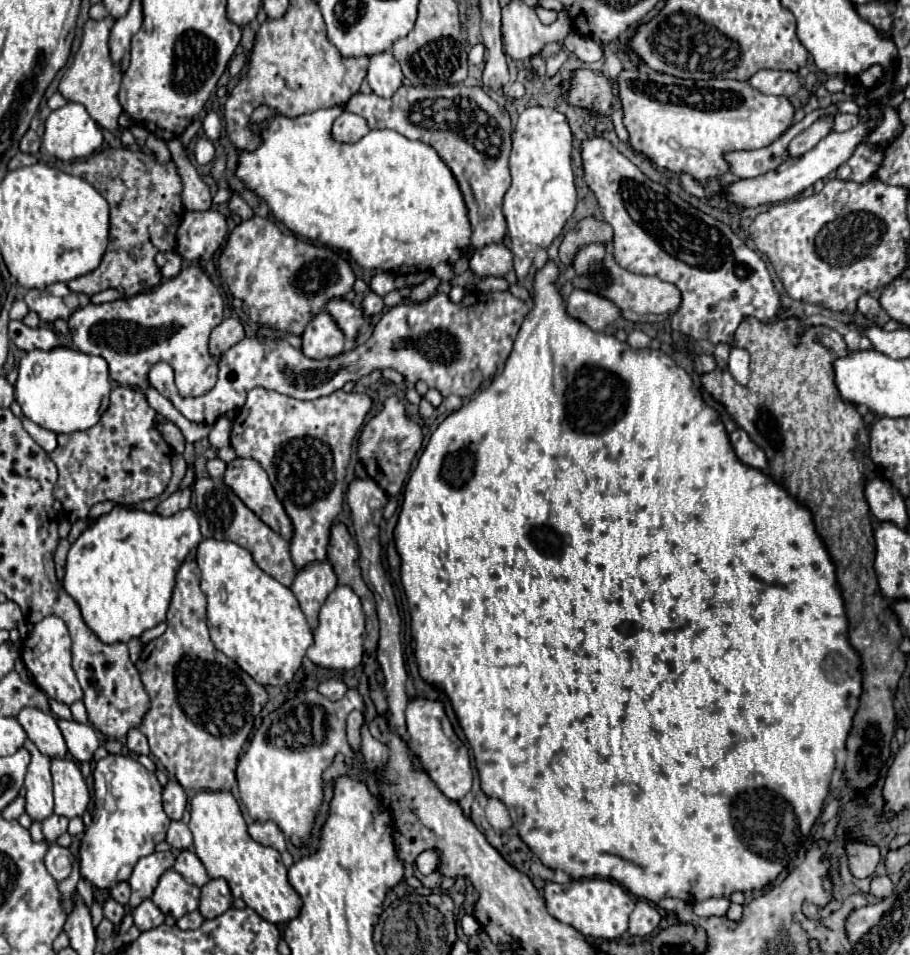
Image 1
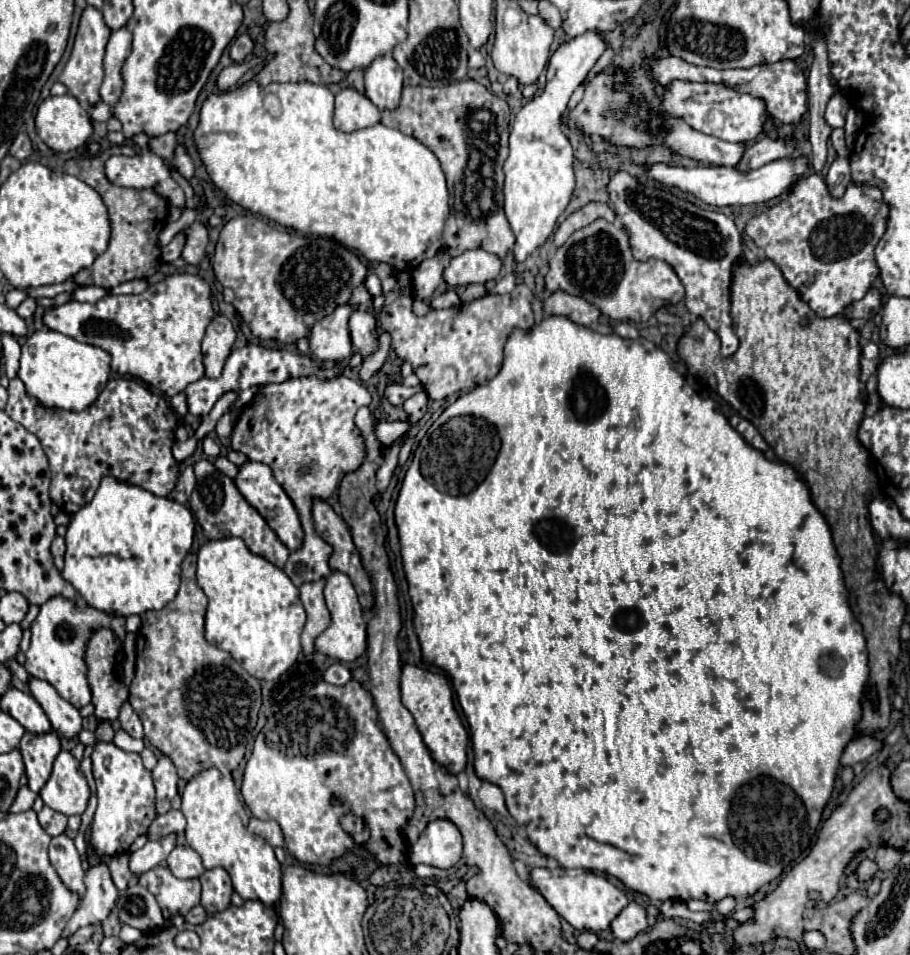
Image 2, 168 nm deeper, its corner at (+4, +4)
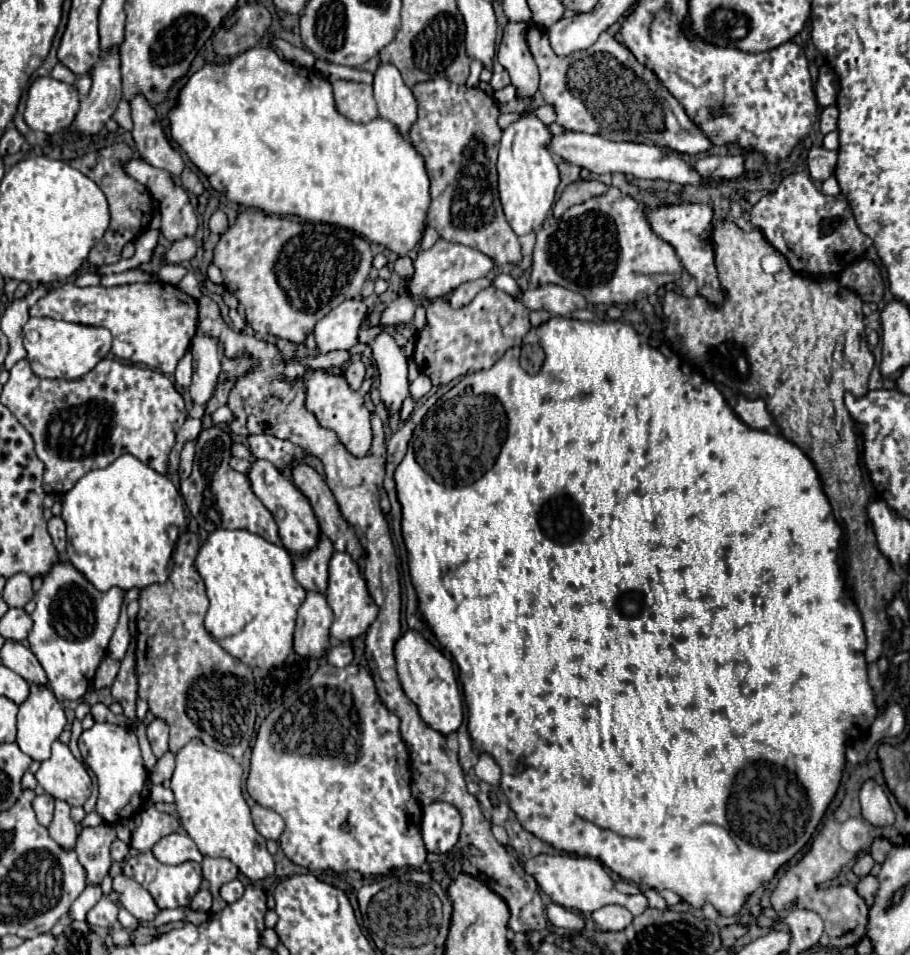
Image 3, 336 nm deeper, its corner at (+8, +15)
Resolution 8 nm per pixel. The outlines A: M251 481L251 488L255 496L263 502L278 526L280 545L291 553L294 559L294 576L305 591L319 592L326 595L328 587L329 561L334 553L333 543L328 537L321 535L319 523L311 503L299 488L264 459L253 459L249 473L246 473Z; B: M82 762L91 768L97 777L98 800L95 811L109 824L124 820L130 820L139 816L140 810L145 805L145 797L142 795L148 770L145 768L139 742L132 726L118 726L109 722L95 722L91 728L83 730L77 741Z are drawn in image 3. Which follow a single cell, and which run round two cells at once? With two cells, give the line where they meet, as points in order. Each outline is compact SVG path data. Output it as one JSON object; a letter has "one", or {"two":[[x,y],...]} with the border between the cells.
{"A":{"two":[[321,535],[313,548],[295,558]]},"B":"one"}

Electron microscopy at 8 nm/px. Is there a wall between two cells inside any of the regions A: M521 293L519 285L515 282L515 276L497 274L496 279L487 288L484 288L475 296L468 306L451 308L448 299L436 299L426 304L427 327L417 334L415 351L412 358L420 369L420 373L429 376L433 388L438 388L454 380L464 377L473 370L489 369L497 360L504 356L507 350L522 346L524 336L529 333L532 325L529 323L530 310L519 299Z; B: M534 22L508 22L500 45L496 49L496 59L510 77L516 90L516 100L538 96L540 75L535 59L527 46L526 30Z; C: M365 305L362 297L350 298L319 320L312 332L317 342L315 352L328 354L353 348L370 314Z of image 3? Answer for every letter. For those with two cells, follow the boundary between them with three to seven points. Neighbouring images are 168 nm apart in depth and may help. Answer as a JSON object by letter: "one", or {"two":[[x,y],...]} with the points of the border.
{"A":{"two":[[492,285],[494,284],[502,291],[518,298]]},"B":"one","C":"one"}

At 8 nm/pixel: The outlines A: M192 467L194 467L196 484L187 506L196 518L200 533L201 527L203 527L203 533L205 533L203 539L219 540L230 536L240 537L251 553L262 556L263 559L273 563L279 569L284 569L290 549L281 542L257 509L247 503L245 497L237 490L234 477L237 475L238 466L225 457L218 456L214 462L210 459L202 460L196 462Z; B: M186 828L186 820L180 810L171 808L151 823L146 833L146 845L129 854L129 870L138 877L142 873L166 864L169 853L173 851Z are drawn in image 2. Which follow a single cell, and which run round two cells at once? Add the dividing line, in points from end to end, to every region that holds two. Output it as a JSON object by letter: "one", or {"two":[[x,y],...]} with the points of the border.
{"A":{"two":[[214,462],[213,464],[219,470],[233,479]]},"B":{"two":[[177,838],[173,833],[169,833],[149,841]]}}

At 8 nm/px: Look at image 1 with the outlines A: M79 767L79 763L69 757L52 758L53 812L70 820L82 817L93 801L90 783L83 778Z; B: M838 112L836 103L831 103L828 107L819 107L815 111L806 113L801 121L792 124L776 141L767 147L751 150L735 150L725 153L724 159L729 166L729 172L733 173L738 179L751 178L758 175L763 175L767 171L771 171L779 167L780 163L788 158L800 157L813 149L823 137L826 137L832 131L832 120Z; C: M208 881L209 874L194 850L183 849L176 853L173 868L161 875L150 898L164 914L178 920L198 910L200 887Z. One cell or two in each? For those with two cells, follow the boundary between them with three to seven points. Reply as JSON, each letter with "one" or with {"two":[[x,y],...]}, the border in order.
{"A":"one","B":{"two":[[832,116],[820,117],[799,132],[786,146],[788,157]]},"C":{"two":[[172,868],[190,884],[195,884],[199,887]]}}

